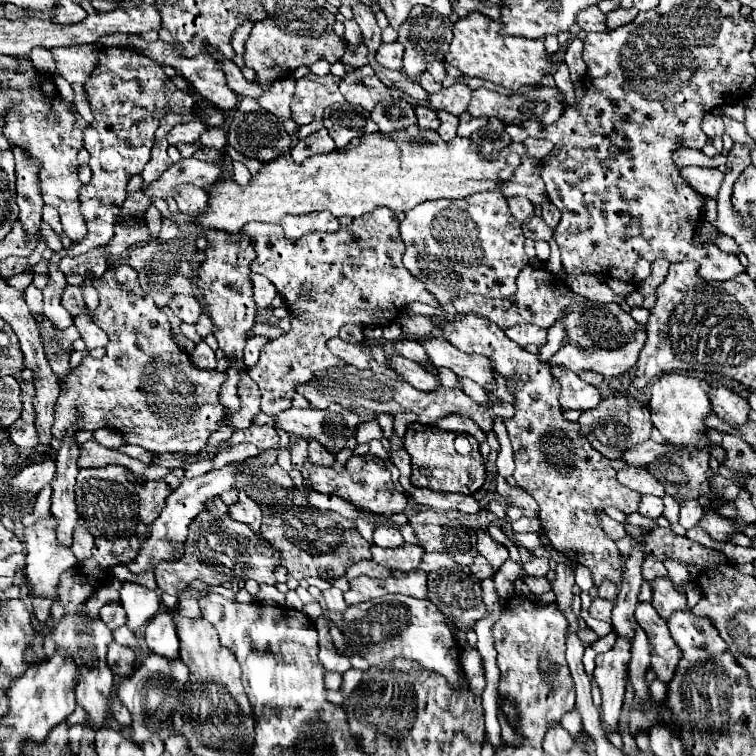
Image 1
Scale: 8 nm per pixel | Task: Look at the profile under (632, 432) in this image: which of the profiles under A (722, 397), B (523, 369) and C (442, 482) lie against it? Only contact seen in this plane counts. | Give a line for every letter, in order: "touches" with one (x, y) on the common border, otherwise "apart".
A: apart
B: touches (590, 442)
C: apart

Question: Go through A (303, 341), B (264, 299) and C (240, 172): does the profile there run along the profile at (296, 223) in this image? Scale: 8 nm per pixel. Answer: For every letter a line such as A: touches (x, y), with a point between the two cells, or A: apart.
A: touches (307, 233)
B: apart
C: apart

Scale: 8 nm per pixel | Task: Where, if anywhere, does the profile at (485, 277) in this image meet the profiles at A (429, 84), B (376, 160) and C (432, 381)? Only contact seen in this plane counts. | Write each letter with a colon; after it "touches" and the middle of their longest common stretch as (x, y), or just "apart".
A: apart
B: touches (457, 198)
C: apart

